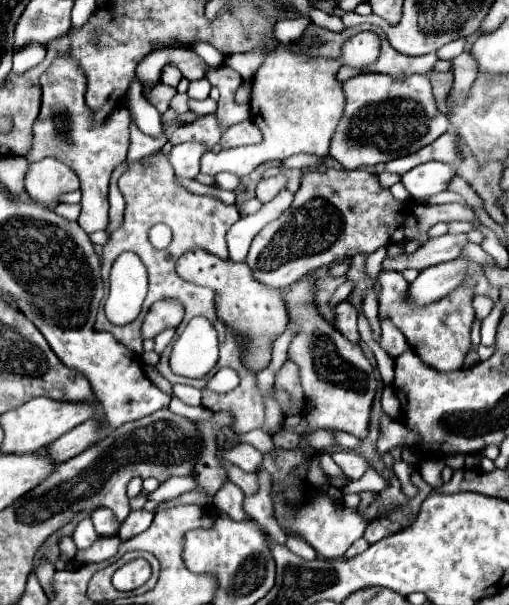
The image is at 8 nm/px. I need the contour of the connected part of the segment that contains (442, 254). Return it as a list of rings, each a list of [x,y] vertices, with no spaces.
[[[460,233],[460,235],[442,235],[442,237],[436,237],[436,239],[430,239],[426,241],[418,251],[406,255],[396,255],[396,257],[386,257],[382,261],[382,269],[390,269],[390,271],[404,271],[404,269],[426,269],[426,267],[432,267],[432,265],[438,265],[438,263],[444,263],[444,261],[452,261],[456,259],[460,253],[462,253],[462,245],[466,243],[466,235]]]

